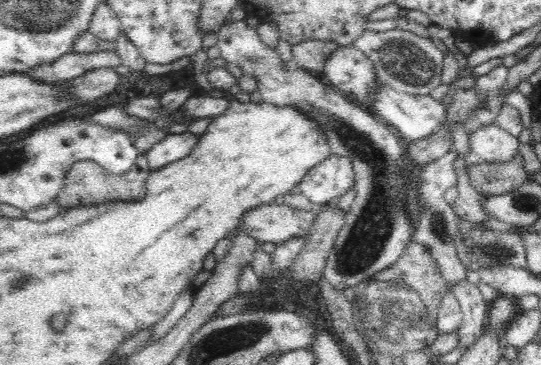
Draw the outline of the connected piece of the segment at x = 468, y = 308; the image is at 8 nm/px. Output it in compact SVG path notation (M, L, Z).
M466 278L458 281L452 291L461 304L463 319L458 327L458 347L472 349L484 333L489 292L483 287L469 282Z

